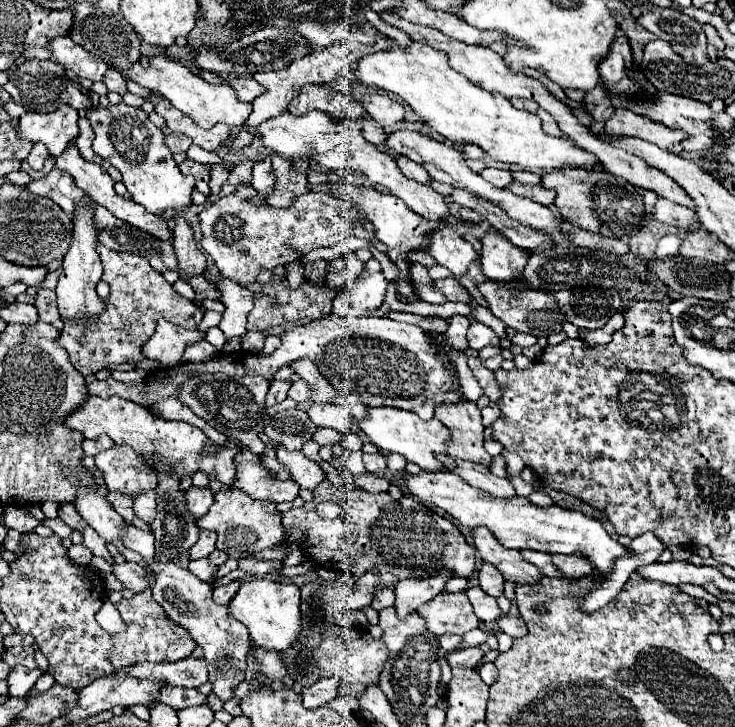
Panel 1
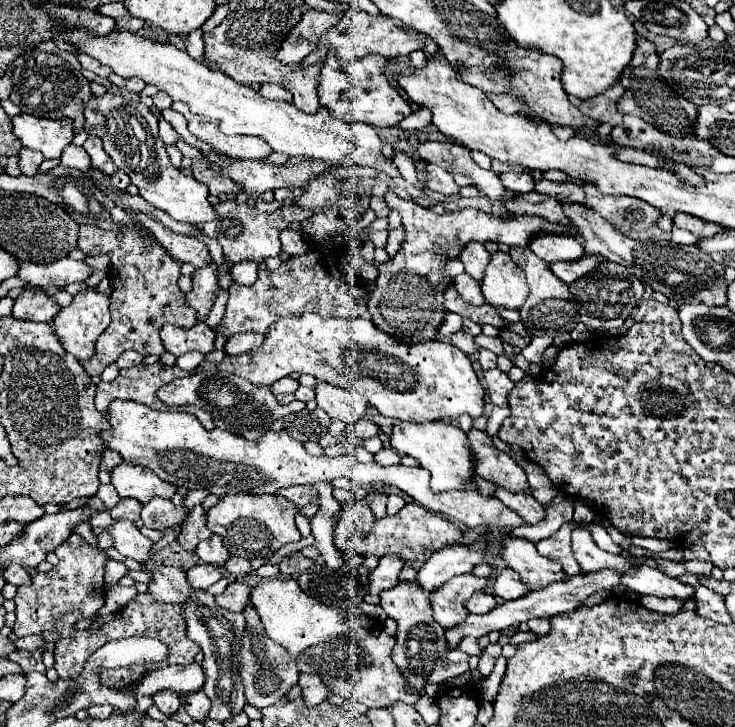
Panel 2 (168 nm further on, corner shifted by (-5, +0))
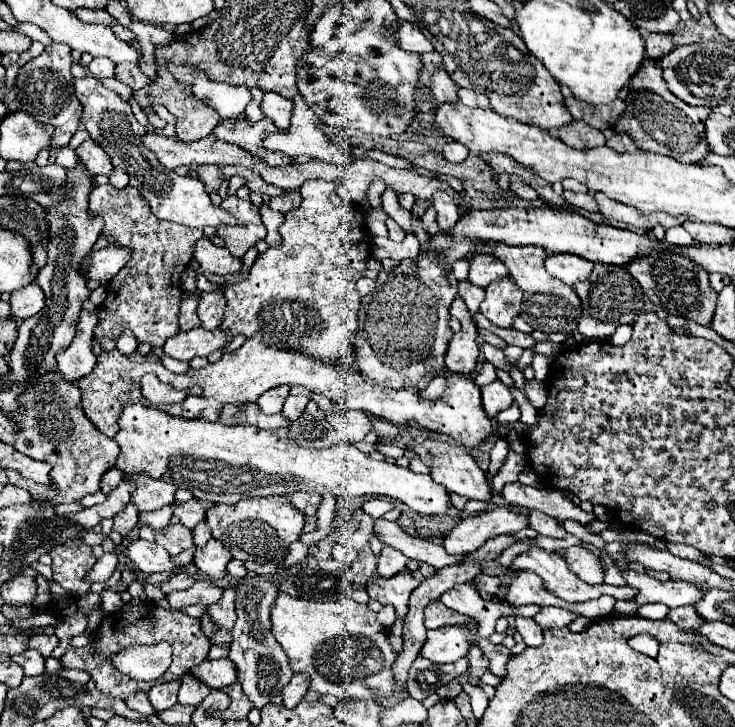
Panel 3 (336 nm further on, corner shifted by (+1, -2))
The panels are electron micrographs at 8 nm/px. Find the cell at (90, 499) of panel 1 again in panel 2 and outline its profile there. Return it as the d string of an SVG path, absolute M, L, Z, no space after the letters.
M114 520L106 532L112 536L112 546L126 558L134 558L136 562L152 562L152 540L148 540L130 520Z

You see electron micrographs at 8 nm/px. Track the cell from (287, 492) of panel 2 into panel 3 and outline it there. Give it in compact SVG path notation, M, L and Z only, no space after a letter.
M296 492L288 496L290 502L294 502L294 506L298 506L298 510L302 510L305 515L314 516L320 506L320 498L317 494L304 494L304 492Z

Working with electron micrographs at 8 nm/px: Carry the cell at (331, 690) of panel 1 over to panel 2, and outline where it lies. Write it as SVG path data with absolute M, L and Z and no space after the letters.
M300 674L300 682L298 684L302 688L302 696L304 696L308 706L318 706L324 700L328 700L328 696L332 694L330 688L316 674Z

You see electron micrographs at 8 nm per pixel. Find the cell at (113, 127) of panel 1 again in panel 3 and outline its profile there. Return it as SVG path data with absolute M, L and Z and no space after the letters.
M92 76L74 78L74 86L78 100L84 106L84 114L80 120L82 128L86 128L92 140L96 140L106 150L106 154L110 154L112 166L124 170L130 176L130 186L134 186L148 200L152 212L160 220L192 228L218 228L236 224L232 214L210 202L210 196L204 190L200 178L180 176L174 170L168 170L156 162L154 154L150 154L150 150L142 146L142 134L146 134L146 128L136 120L128 102L124 102L116 92L106 90L102 82Z

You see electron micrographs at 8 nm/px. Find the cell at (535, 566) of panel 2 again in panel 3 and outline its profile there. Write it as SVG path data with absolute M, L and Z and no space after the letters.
M530 548L528 552L520 554L520 556L514 560L514 568L516 568L516 570L530 570L530 572L536 572L536 574L544 580L546 588L548 588L552 594L564 598L566 602L586 602L586 600L592 600L592 598L600 598L602 594L608 594L608 596L618 598L618 600L636 600L636 596L638 596L638 590L634 590L634 588L628 586L628 584L626 584L626 586L610 586L610 584L586 584L586 582L582 582L582 580L568 568L568 564L564 562L564 558L560 558L556 552L548 552L548 550L542 550L542 548Z

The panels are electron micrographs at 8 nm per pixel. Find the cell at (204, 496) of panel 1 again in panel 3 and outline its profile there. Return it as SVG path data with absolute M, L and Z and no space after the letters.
M168 524L166 528L156 530L154 536L156 536L154 542L164 546L172 556L194 546L192 530L186 530L186 526L182 526L182 524Z

